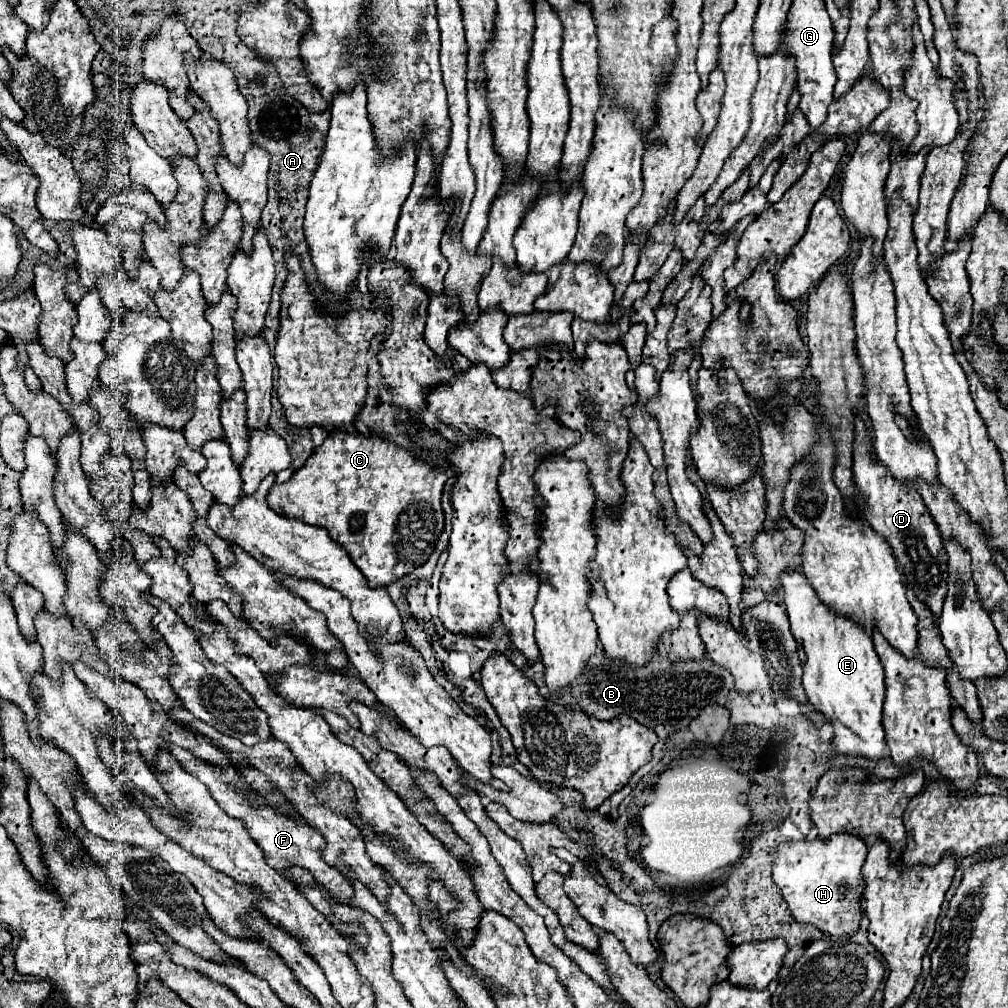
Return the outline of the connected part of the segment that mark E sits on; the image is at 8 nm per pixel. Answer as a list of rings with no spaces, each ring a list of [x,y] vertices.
[[[800,571],[782,573],[780,583],[804,669],[802,687],[808,701],[834,725],[832,743],[836,751],[880,761],[886,747],[882,727],[884,669],[874,651],[870,633],[856,621],[850,621],[850,617],[842,617],[824,605]]]

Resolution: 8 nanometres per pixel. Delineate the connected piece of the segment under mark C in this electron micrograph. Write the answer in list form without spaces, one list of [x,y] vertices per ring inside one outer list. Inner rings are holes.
[[[336,429],[328,433],[320,447],[314,449],[302,469],[298,469],[286,483],[270,489],[268,505],[282,517],[292,517],[326,529],[330,539],[346,549],[352,563],[364,573],[368,585],[374,589],[394,583],[430,557],[444,527],[444,513],[440,507],[442,487],[452,475],[452,469],[426,463],[424,459],[414,457],[408,449],[374,433],[366,437],[358,431]]]

